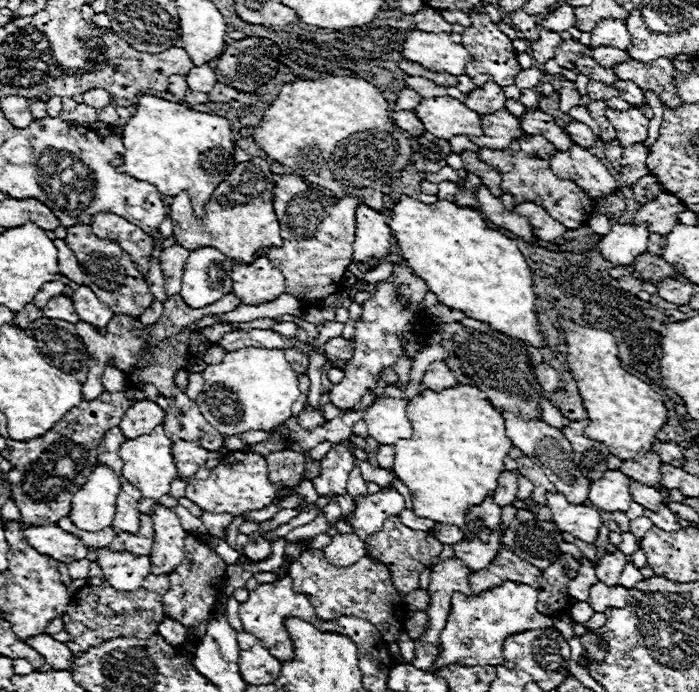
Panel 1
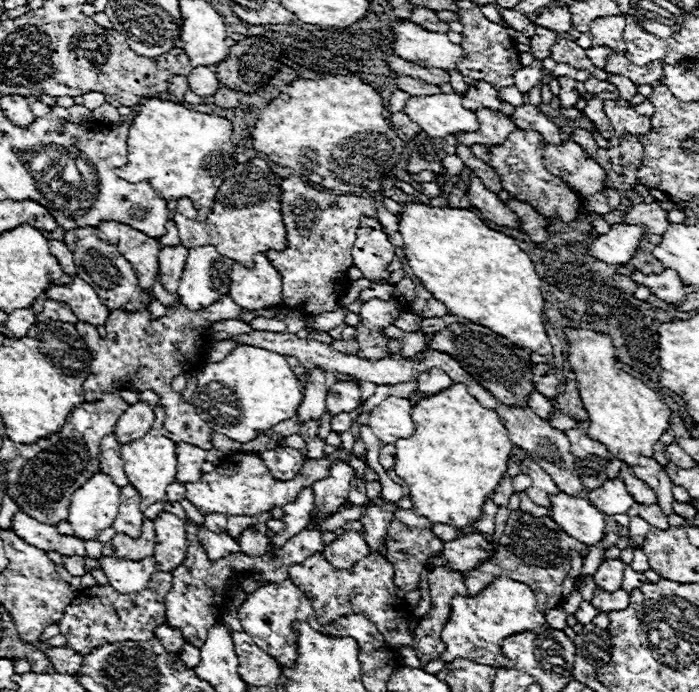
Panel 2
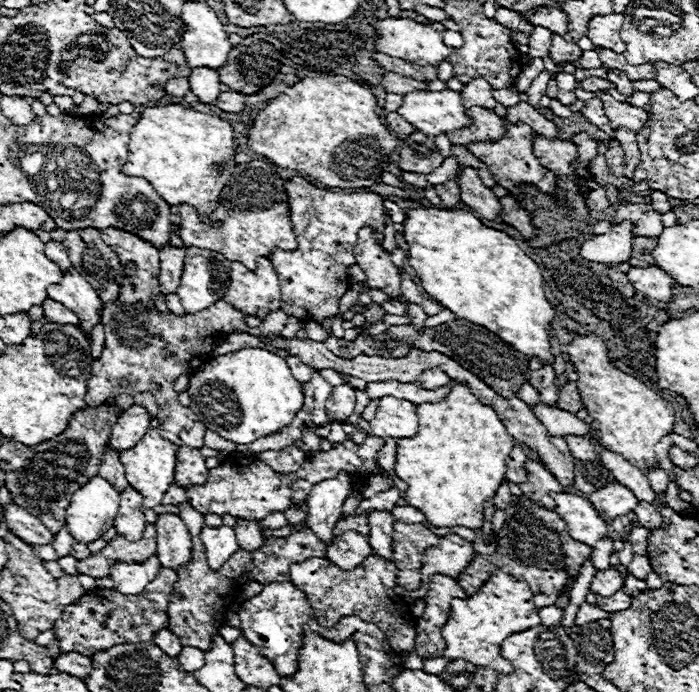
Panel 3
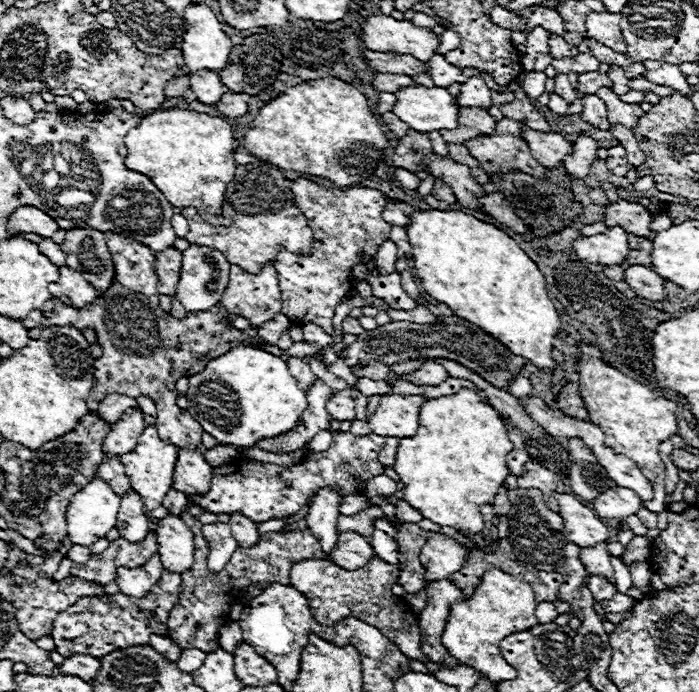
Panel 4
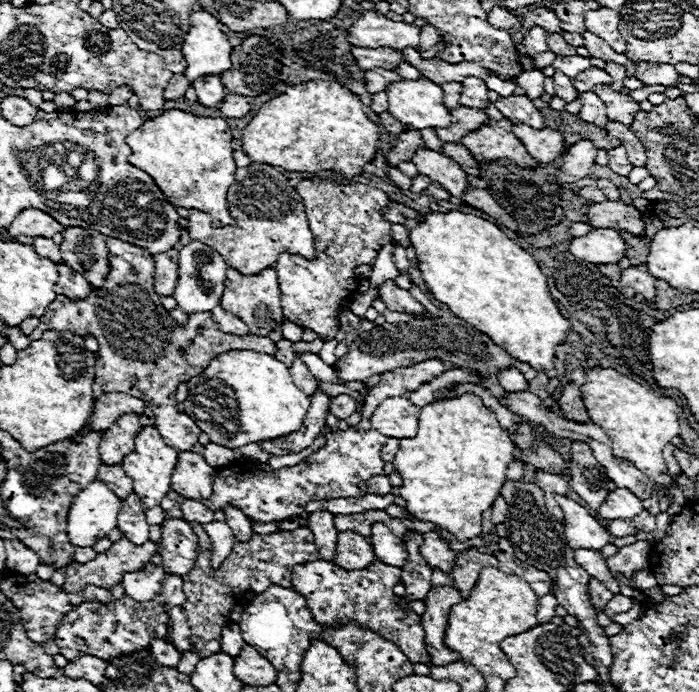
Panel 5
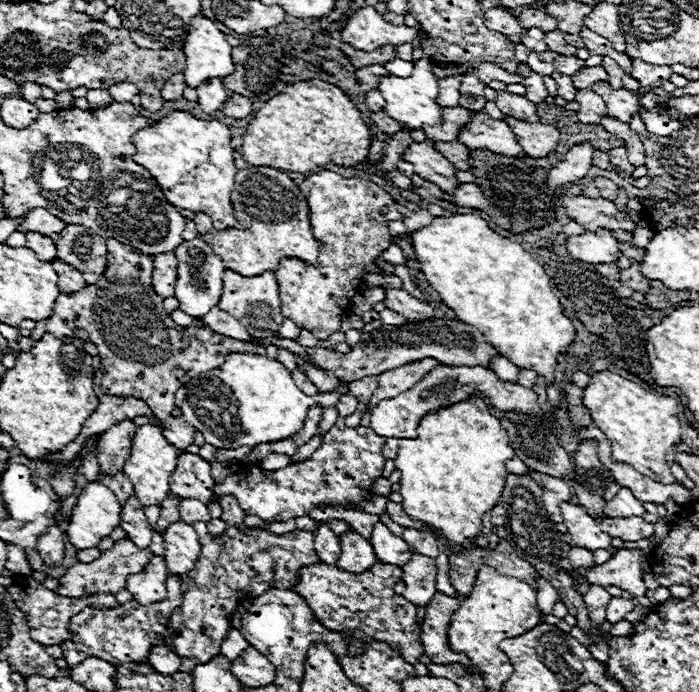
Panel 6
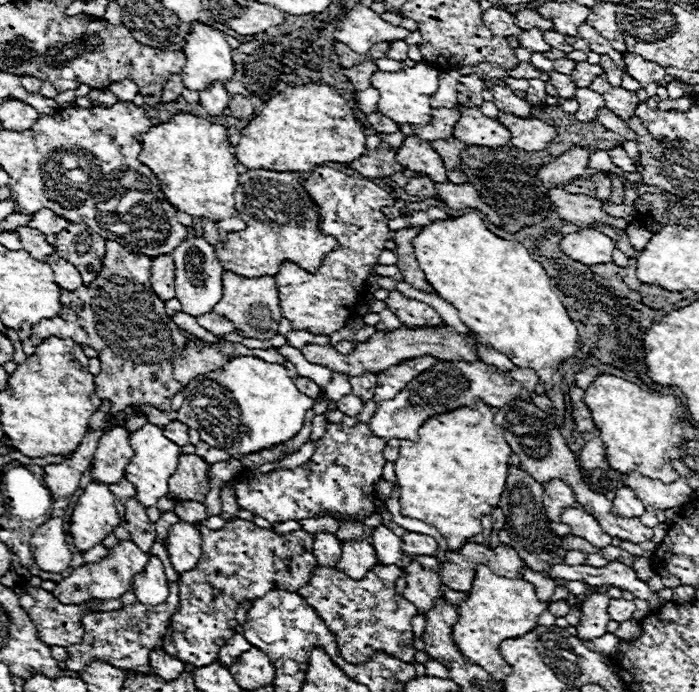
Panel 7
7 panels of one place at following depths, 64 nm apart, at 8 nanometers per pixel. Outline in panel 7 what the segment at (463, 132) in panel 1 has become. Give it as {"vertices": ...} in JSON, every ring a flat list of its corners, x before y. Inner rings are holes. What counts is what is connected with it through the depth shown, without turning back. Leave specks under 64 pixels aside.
{"vertices":[[416,62,416,66,406,68,402,72,376,72,372,76,372,86,380,92,378,112,396,120,396,124,410,124,410,126,424,126,432,122,432,106,430,98,438,90,438,70,428,62]]}

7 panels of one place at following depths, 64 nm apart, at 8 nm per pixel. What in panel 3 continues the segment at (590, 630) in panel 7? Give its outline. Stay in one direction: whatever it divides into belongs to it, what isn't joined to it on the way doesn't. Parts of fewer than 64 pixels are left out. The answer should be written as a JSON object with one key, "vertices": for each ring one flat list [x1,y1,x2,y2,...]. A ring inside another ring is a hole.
{"vertices":[[610,566,608,570,598,570,590,584,590,590,600,596,612,596,612,592,618,592,620,588,622,588,622,576,614,566]]}

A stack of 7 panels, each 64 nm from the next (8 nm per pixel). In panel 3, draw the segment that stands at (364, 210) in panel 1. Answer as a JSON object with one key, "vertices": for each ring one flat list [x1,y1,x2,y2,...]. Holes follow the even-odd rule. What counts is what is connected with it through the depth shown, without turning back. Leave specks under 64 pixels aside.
{"vertices":[[364,226,360,232,358,232,358,240,356,240,356,248,354,248,354,258,356,258,356,264,364,270,364,274,366,274,366,286,370,286,370,288,380,288,380,290,384,290,386,294,390,294,394,300,400,300,400,302,404,302,402,298,400,298,400,274,398,274,398,268,392,264,392,260,390,260,390,254,382,248,382,242,378,242,376,240,376,236,374,236,374,230,370,228,370,226]]}

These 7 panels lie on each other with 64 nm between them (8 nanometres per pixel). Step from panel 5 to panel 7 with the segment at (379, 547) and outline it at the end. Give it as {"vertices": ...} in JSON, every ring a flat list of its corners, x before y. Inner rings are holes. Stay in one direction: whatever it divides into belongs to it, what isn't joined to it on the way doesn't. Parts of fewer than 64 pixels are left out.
{"vertices":[[376,526,372,532,372,546,376,548,376,558,380,564,388,566,408,566,412,562,412,556,402,552,402,538,398,538,394,532,390,532,386,526]]}

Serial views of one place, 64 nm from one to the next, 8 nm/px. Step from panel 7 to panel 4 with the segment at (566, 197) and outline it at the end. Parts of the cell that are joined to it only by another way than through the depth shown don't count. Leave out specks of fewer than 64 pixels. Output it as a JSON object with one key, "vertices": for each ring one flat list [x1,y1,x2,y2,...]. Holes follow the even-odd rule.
{"vertices":[[614,202,608,204,604,208,604,222,608,226,612,224,620,224,622,228,628,228,630,234,634,236,644,236,644,238,652,238,652,212,648,208,644,208,642,204,634,204,634,202]]}

